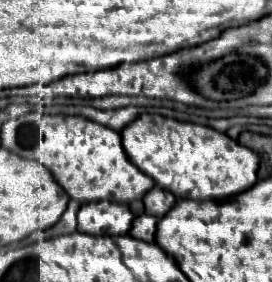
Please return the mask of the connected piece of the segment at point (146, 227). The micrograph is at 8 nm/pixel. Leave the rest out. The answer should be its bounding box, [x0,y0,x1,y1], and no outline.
[130,214,158,242]

